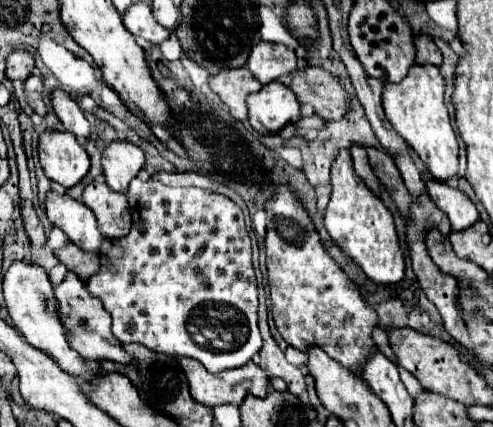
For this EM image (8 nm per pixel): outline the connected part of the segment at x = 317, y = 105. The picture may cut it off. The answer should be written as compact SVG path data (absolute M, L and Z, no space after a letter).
M307 65L307 71L295 71L289 87L295 91L301 105L311 105L315 115L323 121L343 117L349 107L349 99L341 83L325 69Z

